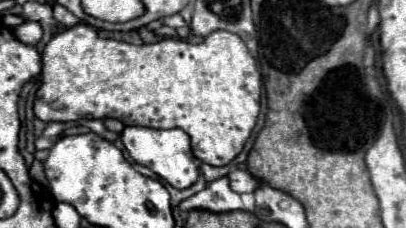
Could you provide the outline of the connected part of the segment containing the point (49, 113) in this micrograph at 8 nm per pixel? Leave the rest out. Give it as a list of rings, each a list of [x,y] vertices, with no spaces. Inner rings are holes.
[[[76,24],[72,28],[66,28],[64,34],[56,34],[46,44],[46,48],[42,52],[42,86],[38,88],[38,94],[36,94],[36,100],[34,100],[34,114],[36,114],[36,118],[40,118],[44,122],[54,122],[54,120],[70,122],[70,120],[78,120],[78,118],[100,118],[100,120],[118,118],[124,124],[138,124],[138,126],[150,126],[150,128],[182,128],[190,136],[194,156],[200,162],[206,162],[206,164],[212,164],[212,166],[224,166],[240,154],[246,140],[250,138],[252,128],[254,128],[256,118],[258,118],[258,112],[260,112],[260,94],[262,94],[262,76],[258,72],[258,64],[252,58],[252,54],[248,52],[242,38],[232,34],[232,32],[212,32],[200,44],[190,44],[190,42],[184,42],[184,40],[178,40],[178,38],[166,38],[166,40],[160,40],[156,44],[136,46],[136,44],[128,44],[128,42],[120,42],[120,40],[98,38],[96,32],[90,26]]]

